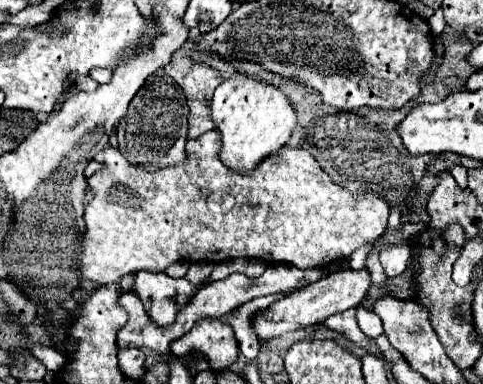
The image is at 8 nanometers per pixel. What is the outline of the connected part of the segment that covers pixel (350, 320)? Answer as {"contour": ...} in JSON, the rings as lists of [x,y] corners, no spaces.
{"contour":[[[347,309],[347,311],[339,313],[339,315],[331,315],[331,317],[323,319],[321,325],[329,327],[329,329],[333,329],[333,331],[345,333],[351,341],[355,341],[355,343],[361,345],[361,347],[367,347],[367,345],[369,345],[369,337],[367,337],[367,335],[359,329],[359,325],[357,325],[355,309]]]}

